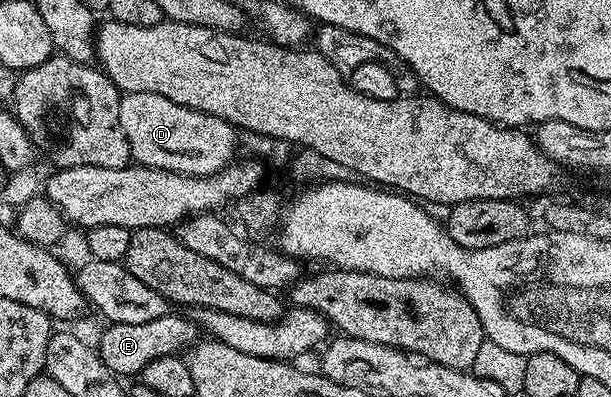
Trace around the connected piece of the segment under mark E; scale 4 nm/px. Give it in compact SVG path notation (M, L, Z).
M169 312L157 320L149 320L146 324L110 323L107 331L97 341L99 357L102 358L105 368L109 368L117 376L123 374L142 375L145 364L149 360L157 360L161 356L179 354L195 345L200 337L200 327L191 321L190 317L183 318L179 312Z

